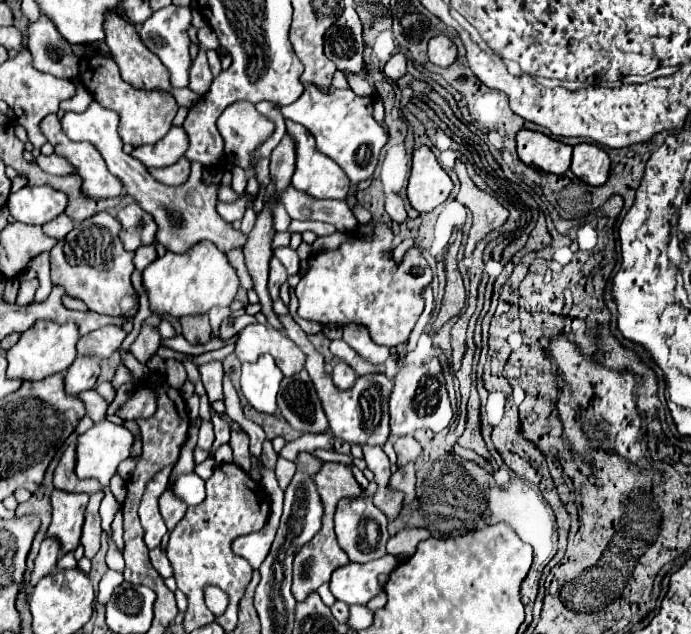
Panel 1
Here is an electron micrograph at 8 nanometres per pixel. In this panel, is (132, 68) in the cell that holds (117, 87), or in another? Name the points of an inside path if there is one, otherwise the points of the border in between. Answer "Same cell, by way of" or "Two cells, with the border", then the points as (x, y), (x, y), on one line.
Two cells, with the border (112, 58), (119, 67), (121, 78), (136, 89), (171, 93)

